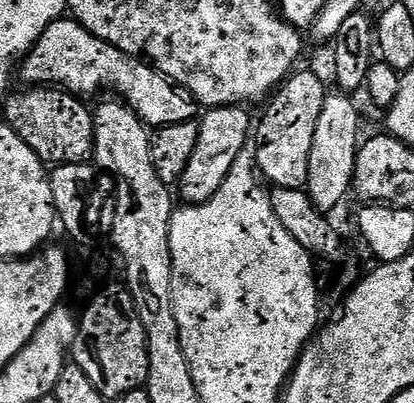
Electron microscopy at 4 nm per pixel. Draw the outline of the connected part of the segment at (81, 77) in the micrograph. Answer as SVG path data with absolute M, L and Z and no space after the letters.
M60 18L54 20L41 34L41 38L32 46L31 51L21 61L21 76L23 72L24 85L27 86L54 86L62 88L64 92L70 92L72 96L88 98L95 96L98 92L103 94L114 94L122 99L124 104L143 119L144 124L152 129L168 128L181 122L195 120L197 116L197 105L194 98L184 92L178 84L172 82L168 76L162 76L156 68L151 67L146 60L138 56L130 56L109 41L97 38L85 26L78 24L74 18Z

